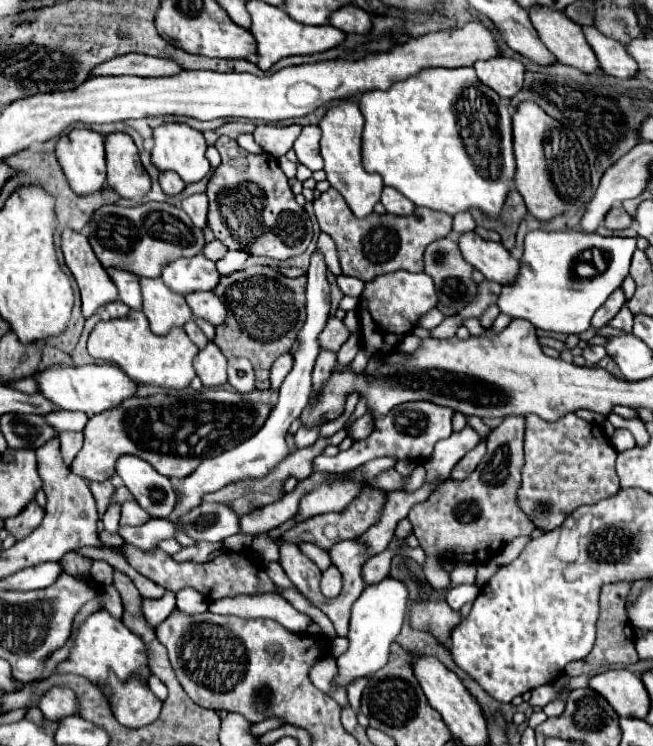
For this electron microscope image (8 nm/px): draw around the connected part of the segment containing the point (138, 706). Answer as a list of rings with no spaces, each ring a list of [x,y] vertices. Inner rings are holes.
[[[109,670],[109,690],[113,690],[113,714],[123,726],[141,728],[159,718],[161,700],[145,682],[137,682],[137,678],[117,682]]]

